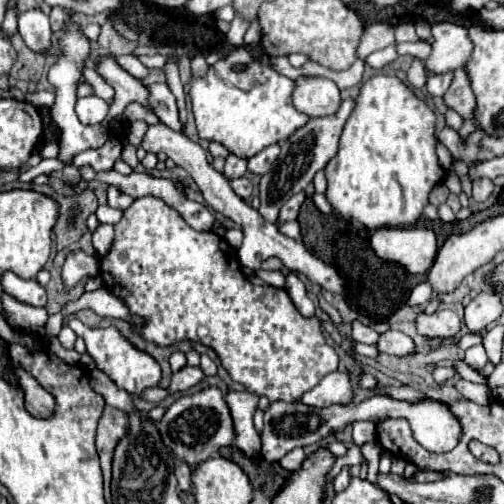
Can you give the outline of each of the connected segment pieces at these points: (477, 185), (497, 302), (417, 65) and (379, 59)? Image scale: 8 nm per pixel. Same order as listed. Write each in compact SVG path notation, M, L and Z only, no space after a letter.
M477 178L473 180L473 198L477 202L485 202L493 192L493 182L489 178Z
M479 292L469 306L465 306L465 318L467 318L467 328L477 332L481 328L487 328L491 322L495 322L503 312L503 304L499 294L493 292Z
M415 58L413 66L409 68L409 74L407 74L407 84L409 84L411 88L423 88L425 82L427 82L427 74L425 74L425 70L423 70L423 64L421 64L419 58Z
M387 46L387 48L377 50L377 52L373 52L371 56L367 56L365 62L367 62L371 68L381 70L381 68L385 68L387 64L391 64L395 58L397 58L397 54L391 54L391 46Z

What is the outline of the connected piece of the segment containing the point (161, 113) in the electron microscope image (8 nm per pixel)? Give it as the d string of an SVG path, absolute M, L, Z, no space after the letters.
M155 82L155 84L147 84L149 90L149 110L159 118L161 124L169 126L171 130L181 130L181 122L179 122L179 114L177 114L177 102L175 96L169 92L165 82Z

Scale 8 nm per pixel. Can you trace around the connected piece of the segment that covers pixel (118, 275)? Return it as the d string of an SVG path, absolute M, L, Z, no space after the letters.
M137 198L123 212L121 222L115 224L113 246L101 258L101 276L107 290L121 298L133 314L147 320L145 326L133 326L145 340L161 346L169 346L179 340L201 342L217 352L223 368L235 382L243 384L257 396L267 396L269 402L295 402L307 390L315 388L325 374L337 370L339 356L325 342L317 318L305 320L285 290L253 286L245 280L235 248L213 232L193 230L159 198Z

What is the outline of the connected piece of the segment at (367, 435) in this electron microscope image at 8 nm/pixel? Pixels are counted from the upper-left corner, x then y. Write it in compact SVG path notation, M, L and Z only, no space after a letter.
M355 422L355 438L353 442L357 446L363 446L365 442L375 440L375 424L365 424L365 422Z

